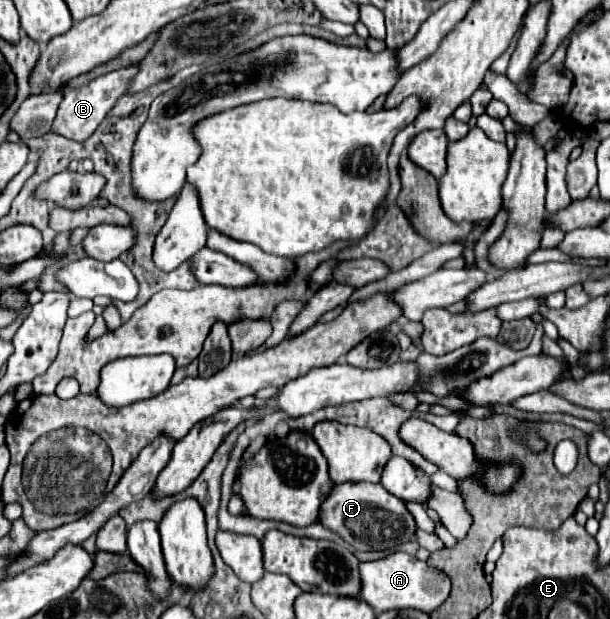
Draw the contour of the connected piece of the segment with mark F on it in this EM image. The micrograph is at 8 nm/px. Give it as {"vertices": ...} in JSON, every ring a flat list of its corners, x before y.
{"vertices":[[340,483,320,505,318,521,338,533,358,551,386,551,400,543,412,541,416,523,402,499,390,495,380,483]]}

